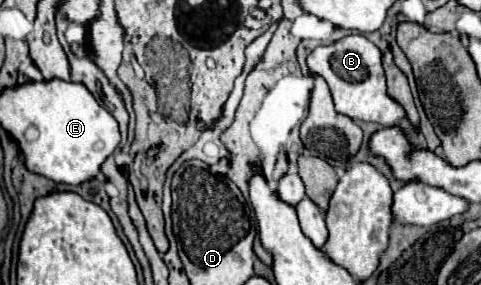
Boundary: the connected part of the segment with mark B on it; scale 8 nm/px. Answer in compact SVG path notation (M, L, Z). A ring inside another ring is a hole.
M347 35L331 45L319 45L307 57L309 71L321 75L333 95L337 113L343 113L359 121L375 121L381 125L393 125L403 121L405 109L387 93L385 73L381 67L381 51L363 35Z

